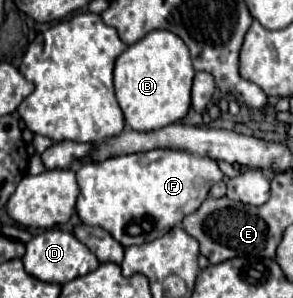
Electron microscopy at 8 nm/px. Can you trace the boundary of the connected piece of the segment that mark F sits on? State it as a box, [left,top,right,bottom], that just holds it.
[75,148,223,248]

